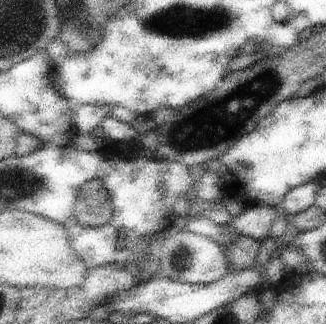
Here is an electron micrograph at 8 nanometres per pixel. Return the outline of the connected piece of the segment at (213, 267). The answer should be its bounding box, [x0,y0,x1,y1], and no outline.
[160,228,231,284]

